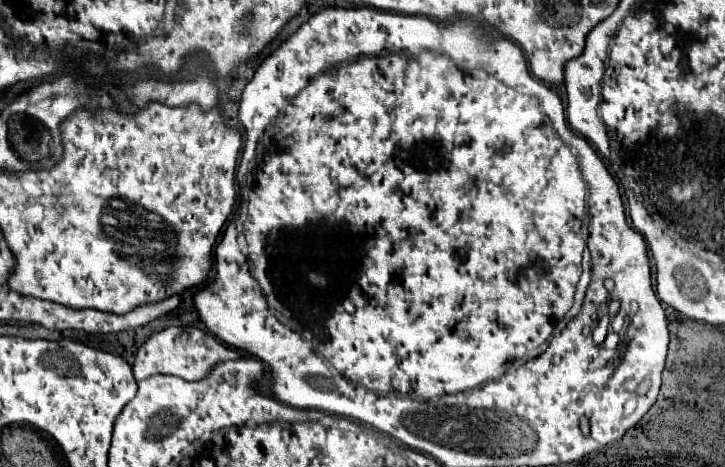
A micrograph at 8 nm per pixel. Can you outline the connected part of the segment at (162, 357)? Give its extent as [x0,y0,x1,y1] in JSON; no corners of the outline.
[132,327,242,381]

